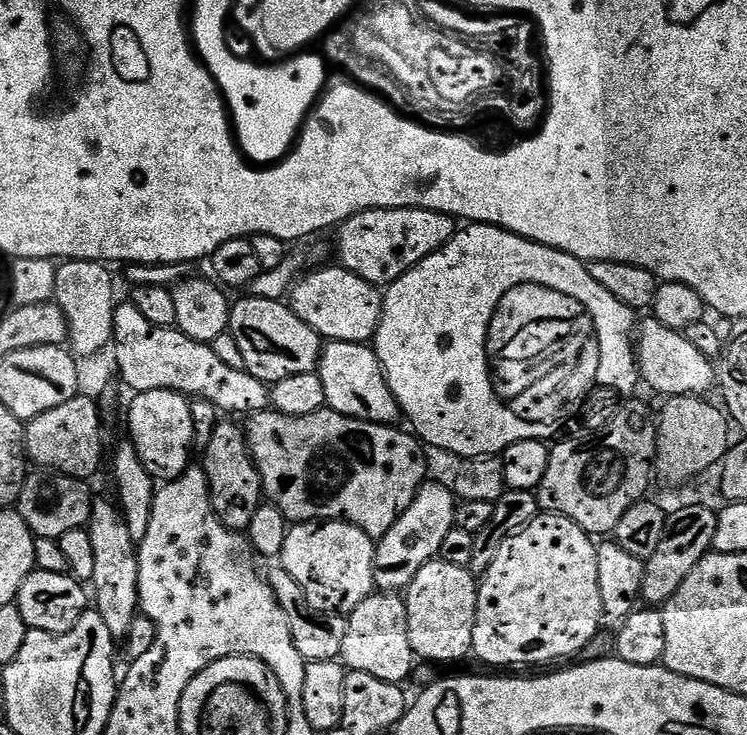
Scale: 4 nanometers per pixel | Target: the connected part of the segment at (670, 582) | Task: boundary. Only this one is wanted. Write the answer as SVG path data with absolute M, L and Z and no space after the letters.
M688 504L685 508L680 508L677 512L674 510L668 512L668 521L666 530L662 530L662 542L658 542L658 550L650 554L650 558L644 561L644 577L642 578L642 590L640 591L643 603L648 606L662 606L686 582L686 574L702 562L702 558L713 551L714 530L716 529L717 509L707 508L704 504Z

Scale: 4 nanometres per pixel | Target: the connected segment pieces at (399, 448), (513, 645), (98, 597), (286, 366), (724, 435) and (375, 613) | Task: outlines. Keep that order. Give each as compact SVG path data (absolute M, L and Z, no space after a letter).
M269 410L267 412L253 412L247 417L247 420L246 435L248 438L248 449L252 452L252 461L256 463L256 468L260 472L263 495L271 503L275 504L278 510L282 510L282 514L289 522L345 520L348 524L358 526L370 539L379 542L388 533L390 526L394 526L397 518L407 510L410 502L414 502L420 485L425 483L427 476L424 475L428 472L428 464L424 461L425 449L422 447L421 441L411 431L405 430L403 432L400 426L371 424L365 420L355 420L331 410L321 410L314 414L306 414L305 416L287 416L281 412Z
M537 514L526 527L505 538L502 546L494 554L494 562L490 562L490 570L479 577L476 593L478 606L476 607L476 621L474 622L474 638L472 652L484 664L493 664L493 669L508 670L511 664L544 664L547 660L560 660L563 656L575 657L594 638L596 632L601 631L604 611L602 610L602 594L598 590L598 554L597 545L593 537L583 532L570 518L555 514Z
M97 499L88 519L90 543L94 545L94 578L90 581L90 588L94 593L94 611L102 618L102 622L106 622L113 640L123 642L130 630L130 622L134 622L140 607L140 558L138 541L130 538L130 526L126 526L126 518L120 511L119 503L109 500Z
M251 294L245 296L245 300L237 304L235 301L228 313L228 331L234 342L238 342L238 350L242 350L244 371L269 386L282 382L282 378L290 378L290 374L317 371L322 337L306 326L287 303Z
M673 396L665 403L668 405L665 406L664 413L658 416L654 468L672 484L692 480L695 476L702 475L707 468L715 469L730 447L729 417L719 407L716 409L706 401L698 396Z
M373 591L346 619L346 638L342 641L339 659L351 671L374 674L374 678L382 678L382 682L403 685L414 667L404 596L399 591Z

